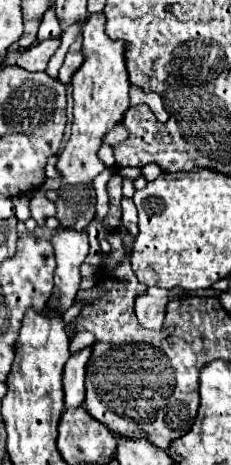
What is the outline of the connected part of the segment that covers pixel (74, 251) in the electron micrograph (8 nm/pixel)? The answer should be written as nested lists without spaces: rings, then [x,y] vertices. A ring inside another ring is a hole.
[[[59,227],[51,237],[55,249],[57,269],[55,269],[55,291],[51,297],[51,307],[67,311],[73,305],[75,293],[79,291],[79,267],[89,253],[87,231],[75,231],[73,227]]]

